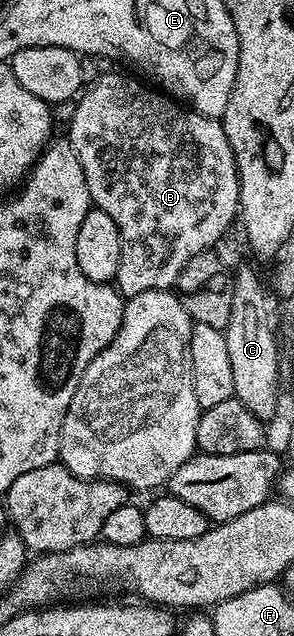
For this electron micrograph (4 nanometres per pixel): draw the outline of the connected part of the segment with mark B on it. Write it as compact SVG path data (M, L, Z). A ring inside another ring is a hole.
M120 72L99 74L97 80L87 85L84 93L77 99L76 114L68 123L68 129L70 129L68 141L80 160L80 168L84 168L84 180L88 184L91 203L97 209L108 212L108 216L112 216L112 221L116 223L116 228L120 232L120 240L122 241L120 268L116 272L114 282L118 293L122 295L123 299L136 296L140 292L169 290L177 287L178 277L184 268L184 264L188 264L188 260L192 256L217 247L216 244L221 240L222 233L233 222L235 225L236 219L239 217L238 169L234 163L234 153L228 144L228 136L224 136L224 128L221 121L216 118L209 118L203 114L197 114L195 110L179 104L165 93L151 88L145 81L139 80L137 77L134 78L129 78L128 75L120 74Z

